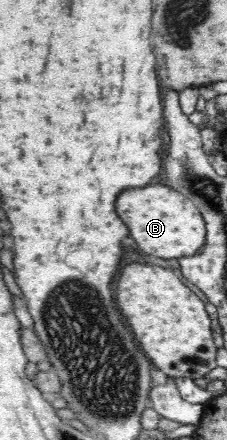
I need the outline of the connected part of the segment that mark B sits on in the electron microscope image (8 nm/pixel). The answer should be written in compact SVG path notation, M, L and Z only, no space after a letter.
M164 184L124 190L120 198L116 198L116 210L130 228L130 236L146 254L166 260L180 259L198 254L206 242L205 220L196 205L180 191Z

